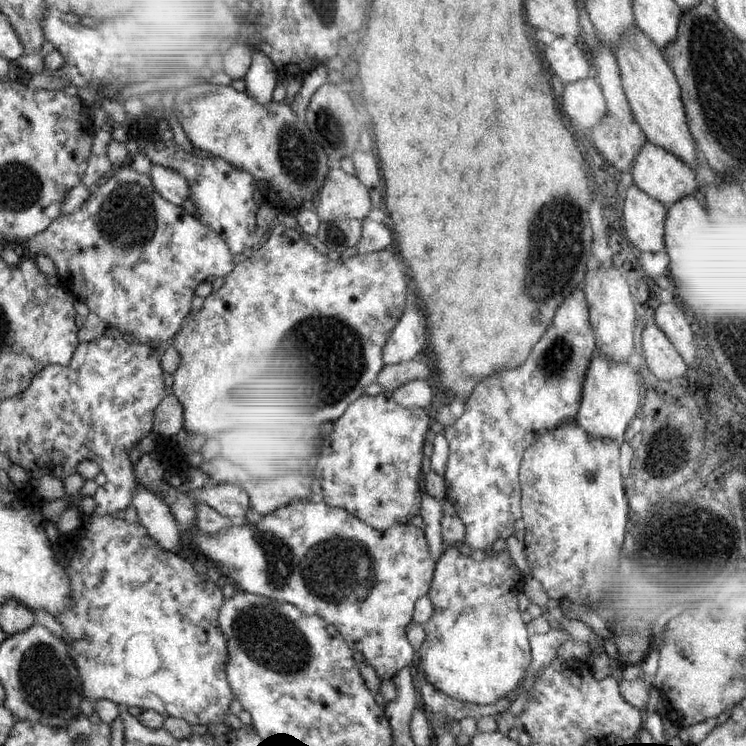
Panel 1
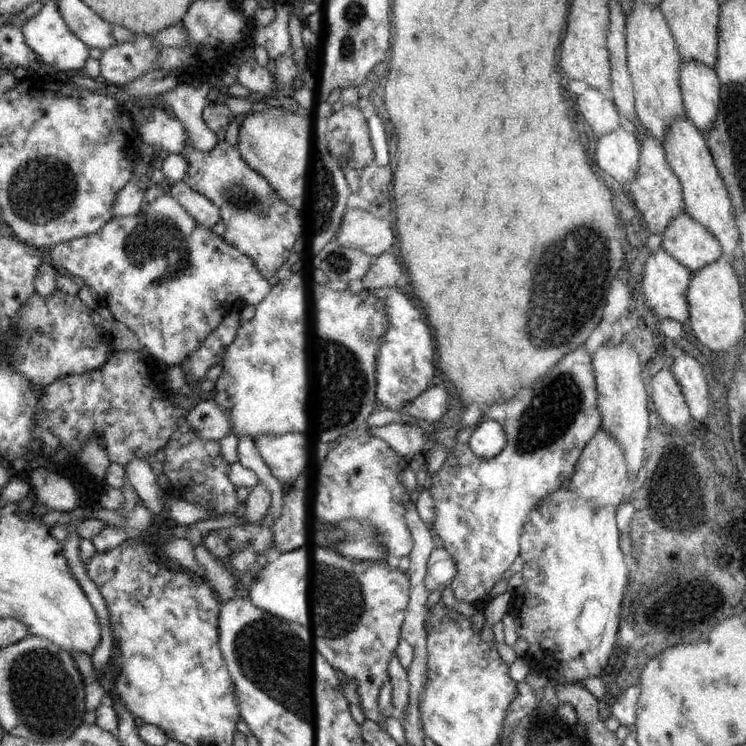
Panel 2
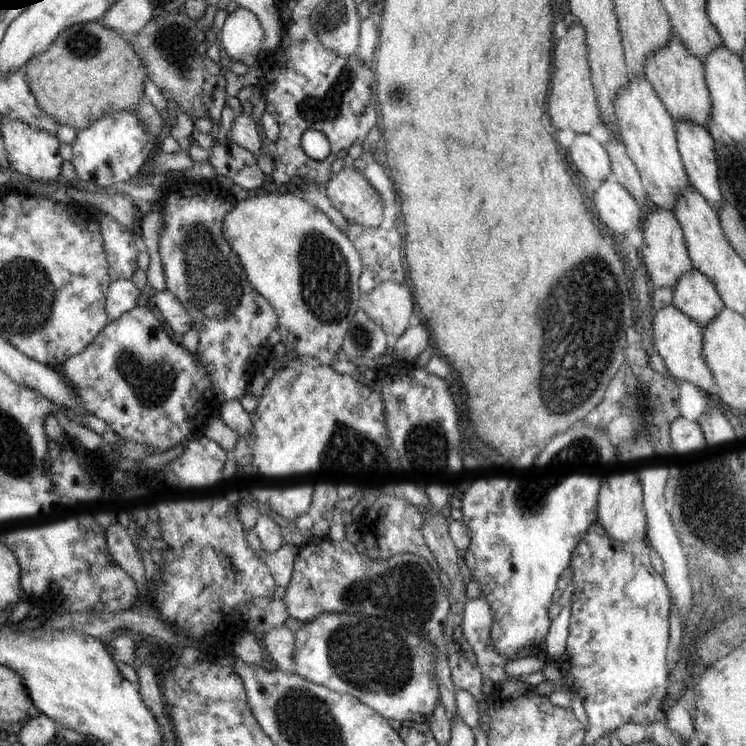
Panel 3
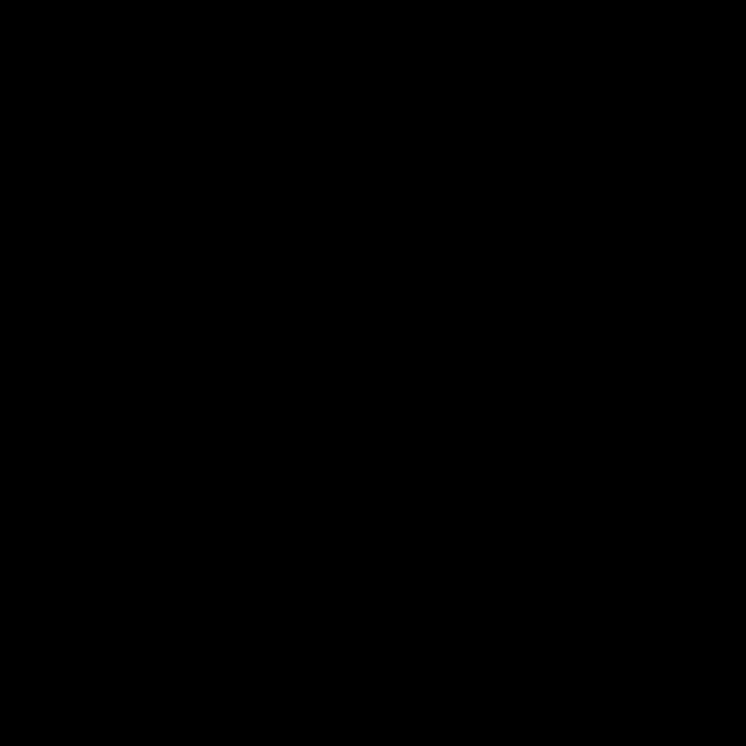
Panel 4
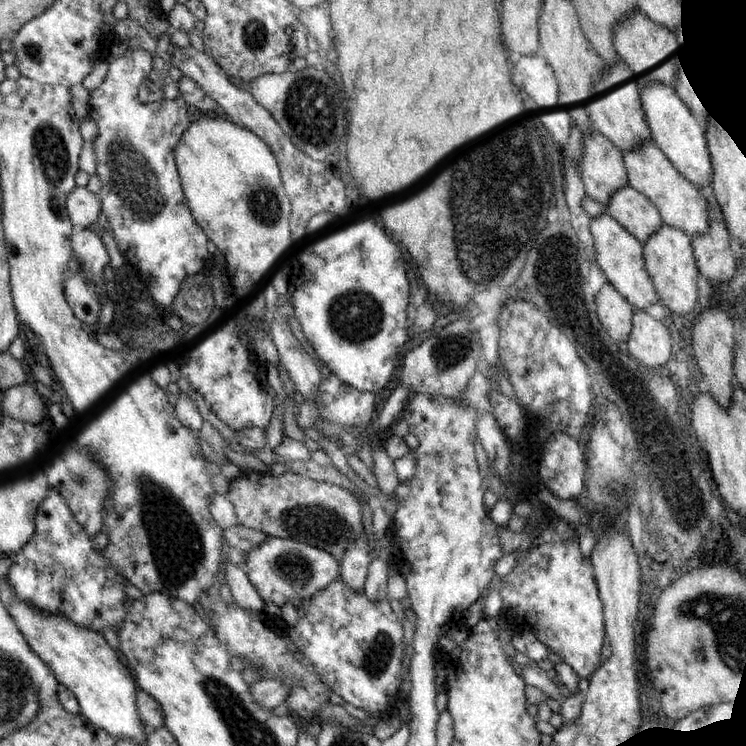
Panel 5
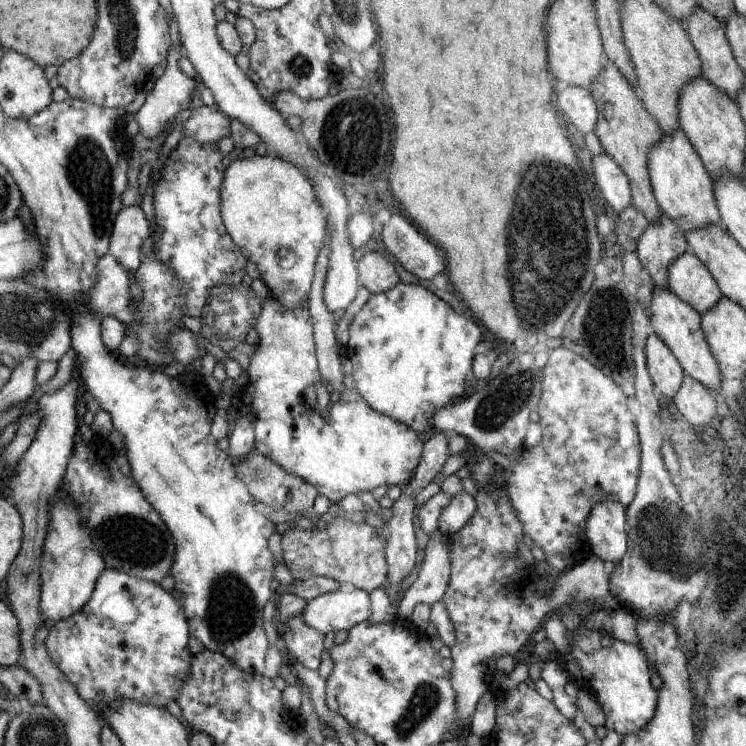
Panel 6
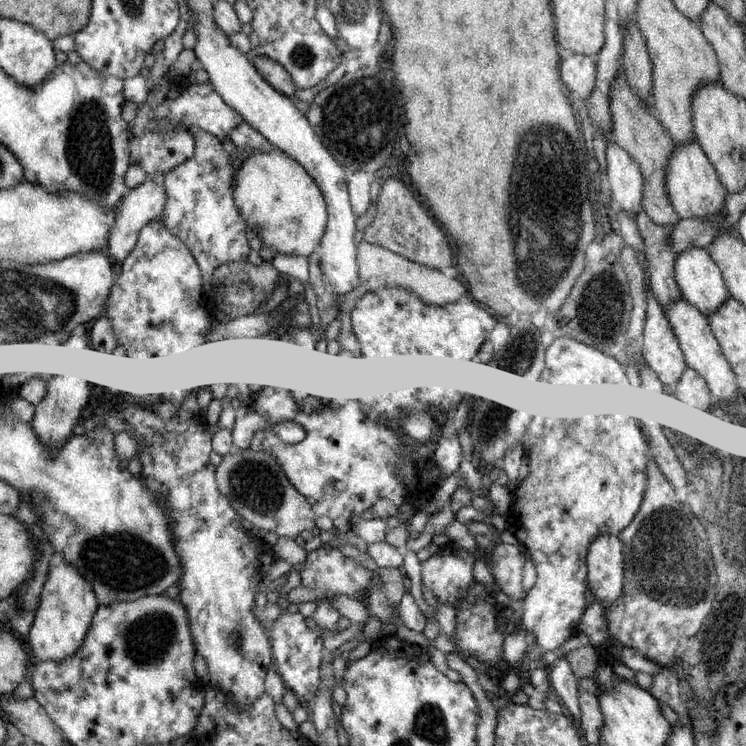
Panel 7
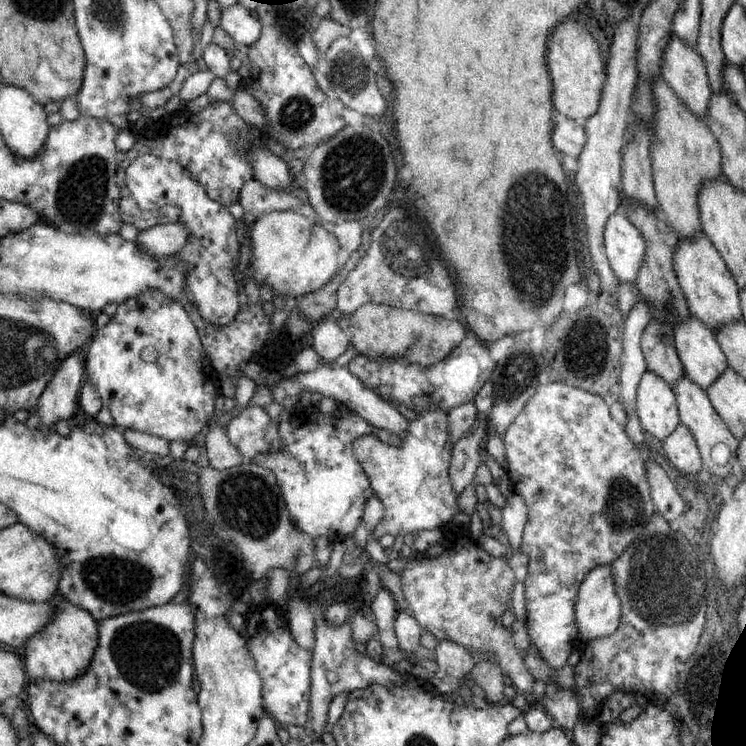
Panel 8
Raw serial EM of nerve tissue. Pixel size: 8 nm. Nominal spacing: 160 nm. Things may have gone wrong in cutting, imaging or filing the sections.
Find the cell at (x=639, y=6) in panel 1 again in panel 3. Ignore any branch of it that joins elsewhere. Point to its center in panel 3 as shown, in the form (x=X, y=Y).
(x=698, y=152)

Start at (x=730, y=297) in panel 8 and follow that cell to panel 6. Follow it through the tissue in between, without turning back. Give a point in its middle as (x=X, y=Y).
(x=683, y=190)

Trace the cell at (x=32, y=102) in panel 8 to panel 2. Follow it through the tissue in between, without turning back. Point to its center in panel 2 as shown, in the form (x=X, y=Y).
(x=54, y=41)

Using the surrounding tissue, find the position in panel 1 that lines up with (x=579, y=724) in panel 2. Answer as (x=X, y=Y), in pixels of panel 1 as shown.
(x=599, y=677)

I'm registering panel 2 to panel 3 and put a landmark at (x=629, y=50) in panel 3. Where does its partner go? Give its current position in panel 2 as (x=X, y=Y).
(x=654, y=13)

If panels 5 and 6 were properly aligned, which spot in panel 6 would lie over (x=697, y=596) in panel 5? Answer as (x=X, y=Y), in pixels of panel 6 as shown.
(x=737, y=646)

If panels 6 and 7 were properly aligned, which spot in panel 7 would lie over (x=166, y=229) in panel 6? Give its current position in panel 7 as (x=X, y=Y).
(x=168, y=210)

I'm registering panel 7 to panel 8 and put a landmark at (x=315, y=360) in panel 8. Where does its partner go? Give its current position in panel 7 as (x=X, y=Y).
(x=324, y=304)

